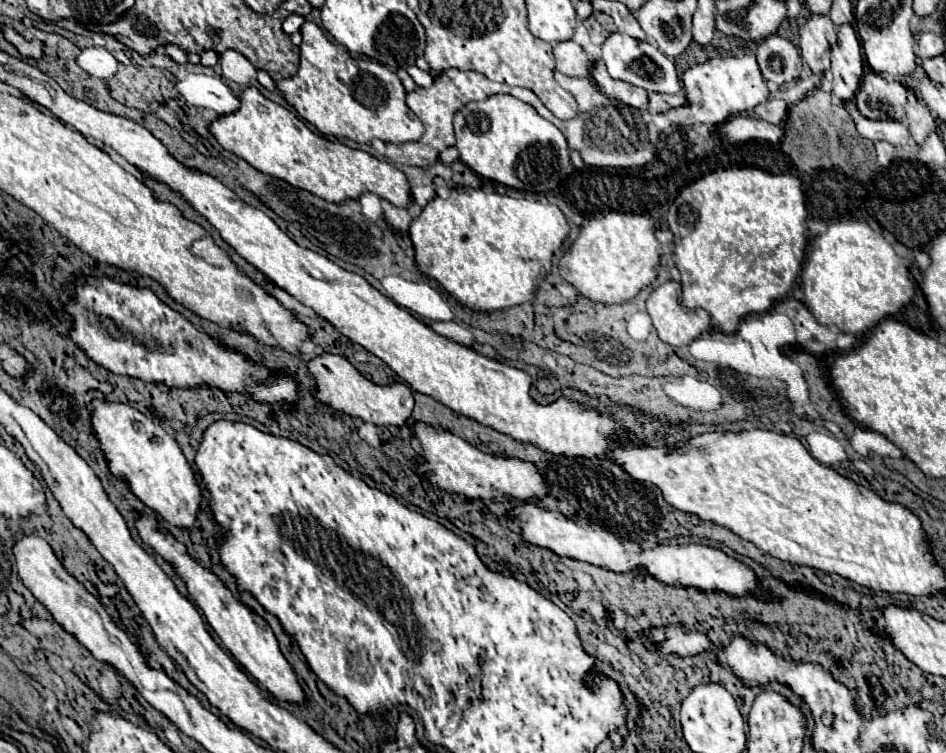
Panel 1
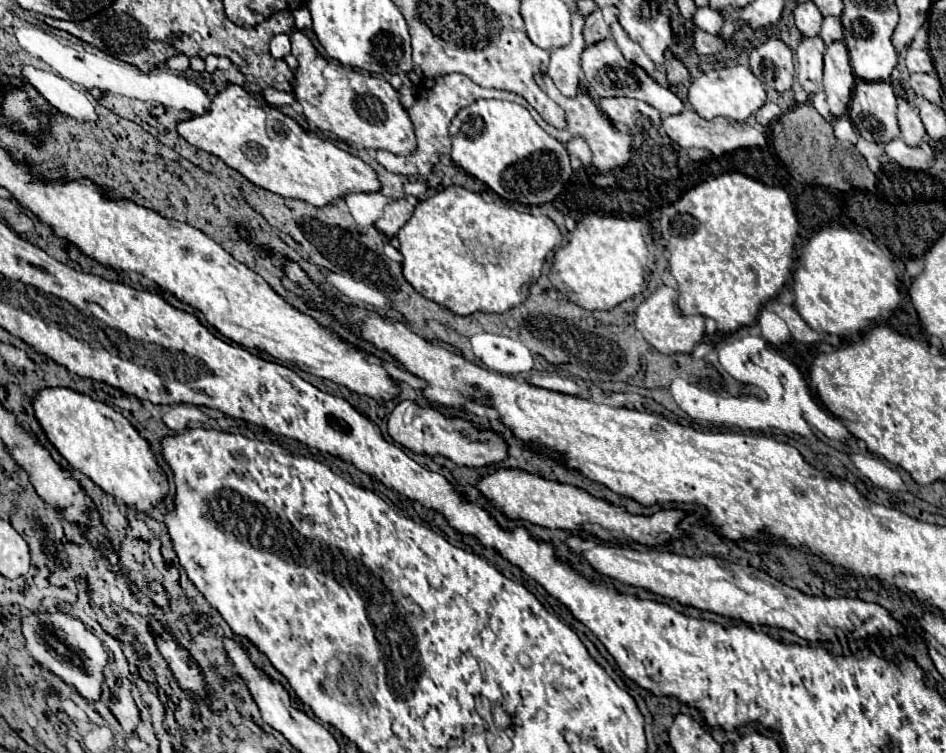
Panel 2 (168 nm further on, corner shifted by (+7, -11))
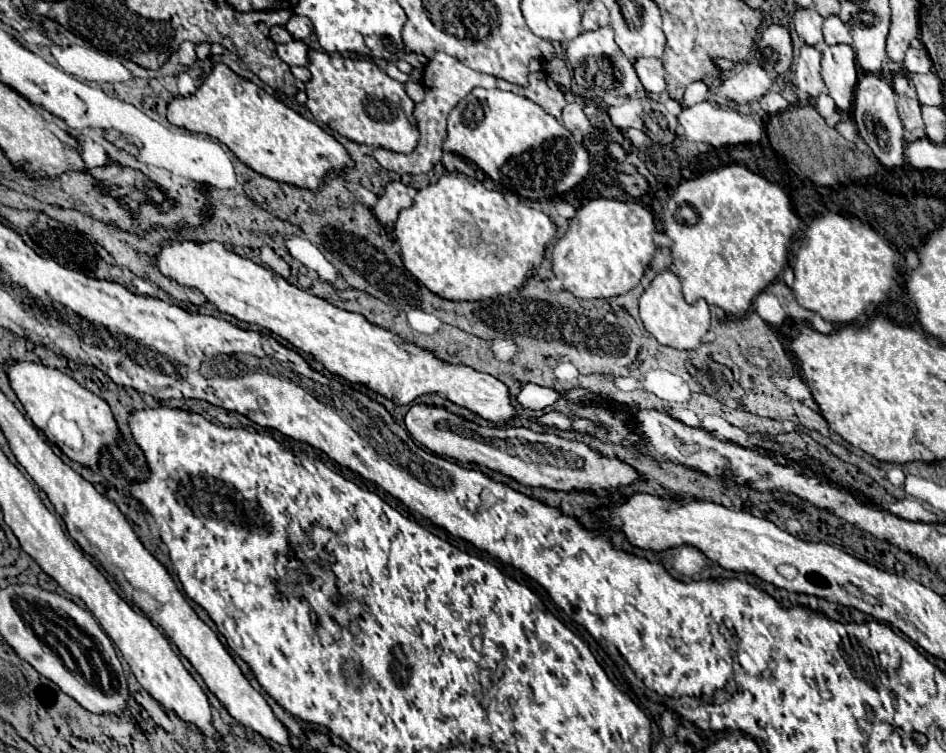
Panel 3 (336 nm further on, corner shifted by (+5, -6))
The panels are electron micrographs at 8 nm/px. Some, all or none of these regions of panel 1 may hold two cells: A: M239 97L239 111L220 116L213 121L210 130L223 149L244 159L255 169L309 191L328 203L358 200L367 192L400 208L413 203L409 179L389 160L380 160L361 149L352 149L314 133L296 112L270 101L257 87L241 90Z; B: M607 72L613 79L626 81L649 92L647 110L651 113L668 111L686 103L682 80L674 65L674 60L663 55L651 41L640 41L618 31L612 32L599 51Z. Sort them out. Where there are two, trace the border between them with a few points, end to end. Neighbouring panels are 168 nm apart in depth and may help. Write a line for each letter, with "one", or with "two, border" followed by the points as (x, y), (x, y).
A: one
B: two, border (649, 92), (666, 93), (682, 93)

